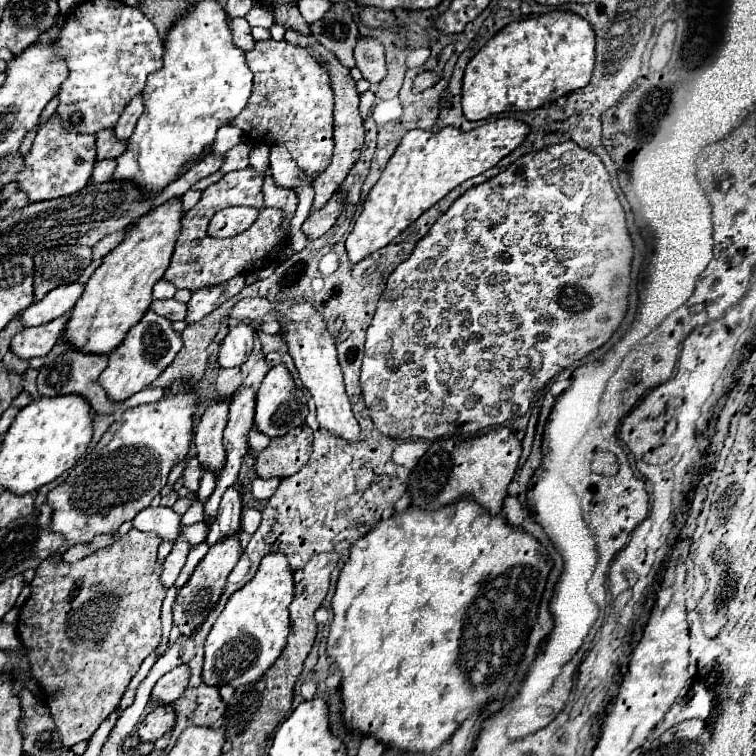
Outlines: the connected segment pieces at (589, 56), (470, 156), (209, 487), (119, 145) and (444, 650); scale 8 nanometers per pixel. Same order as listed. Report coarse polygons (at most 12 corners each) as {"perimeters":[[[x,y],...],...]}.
{"perimeters":[[[504,26],[464,70],[464,116],[528,112],[584,88],[592,26]],[[530,128],[410,130],[346,238],[356,264]],[[204,472],[198,500],[208,502],[216,486],[214,474]],[[112,128],[100,130],[98,160],[116,158],[126,144]],[[474,498],[352,544],[344,720],[436,750],[506,692],[552,560]]]}

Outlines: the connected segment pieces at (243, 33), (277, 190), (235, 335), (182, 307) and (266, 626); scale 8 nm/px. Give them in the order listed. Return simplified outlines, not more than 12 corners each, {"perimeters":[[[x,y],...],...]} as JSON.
{"perimeters":[[[232,18],[232,42],[248,52],[254,48],[246,18]],[[270,168],[264,172],[264,206],[286,212],[288,228],[298,204],[296,192],[278,186]],[[236,326],[220,346],[220,368],[242,366],[254,348],[254,328]],[[154,300],[150,310],[168,318],[182,320],[186,304],[178,300]],[[280,552],[228,598],[204,684],[258,682],[290,632],[294,572]]]}

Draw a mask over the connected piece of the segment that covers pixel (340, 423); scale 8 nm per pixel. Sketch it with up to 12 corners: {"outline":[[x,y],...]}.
{"outline":[[244,298],[230,318],[274,316],[320,426],[348,442],[360,428],[336,344],[312,302]]}

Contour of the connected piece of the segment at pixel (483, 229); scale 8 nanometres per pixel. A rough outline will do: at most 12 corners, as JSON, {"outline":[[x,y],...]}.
{"outline":[[572,140],[390,274],[362,396],[466,438],[616,332],[632,240]]}

